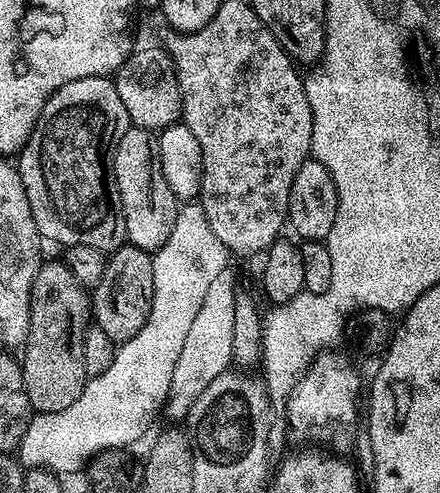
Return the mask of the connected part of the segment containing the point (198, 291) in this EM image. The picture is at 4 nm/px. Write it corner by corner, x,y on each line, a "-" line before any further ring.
192,200
181,205
176,211
174,232
152,254
154,264
154,300
150,304
150,316
146,316
146,324
138,328
130,340
119,343
116,355
106,368
106,372
94,374
84,385
82,396
70,404
70,408
62,408
62,412
49,414
33,413
20,436
18,461
21,467
28,470
50,470
57,476
72,474
83,467
93,454
103,450
119,450
132,448
132,445
152,426
152,421
165,409
170,384
174,380
174,364
178,364
178,356
182,352
182,344
186,344
186,332
190,332
190,324
194,316
198,316
198,308
202,308
202,300
206,300
206,291
210,283
218,276
218,272
229,269
230,255
226,244
214,236
214,228
210,228
210,220
206,220
206,212
202,212
199,201

